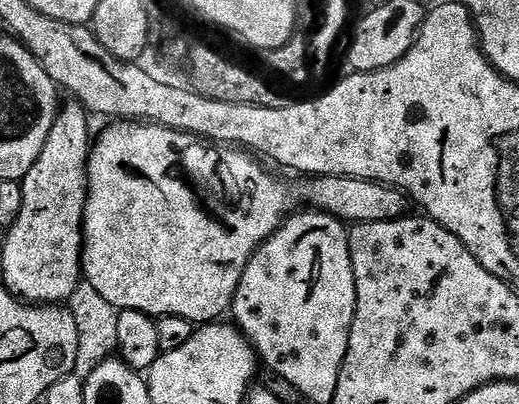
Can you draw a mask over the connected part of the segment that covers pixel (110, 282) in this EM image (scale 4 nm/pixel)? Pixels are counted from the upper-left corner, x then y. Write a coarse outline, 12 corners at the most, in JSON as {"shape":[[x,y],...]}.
{"shape":[[149,122],[90,148],[82,277],[210,324],[299,208],[391,222],[382,182],[285,182]]}

